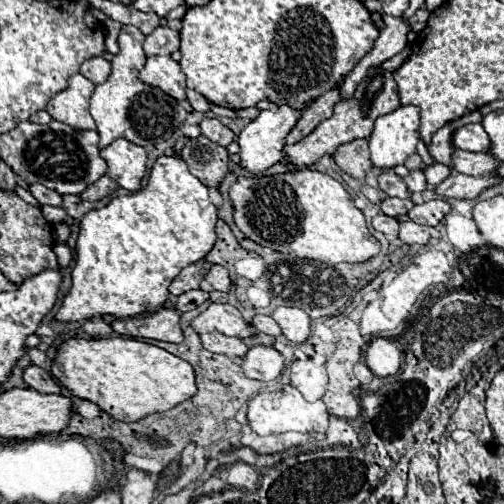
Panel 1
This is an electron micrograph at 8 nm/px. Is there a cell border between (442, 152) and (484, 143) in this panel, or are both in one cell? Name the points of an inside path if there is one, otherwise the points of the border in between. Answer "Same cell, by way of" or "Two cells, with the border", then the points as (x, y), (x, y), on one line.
Two cells, with the border (456, 149), (452, 143), (452, 139), (455, 135), (455, 132), (459, 131), (459, 128), (462, 128), (467, 124), (477, 122), (482, 123)

